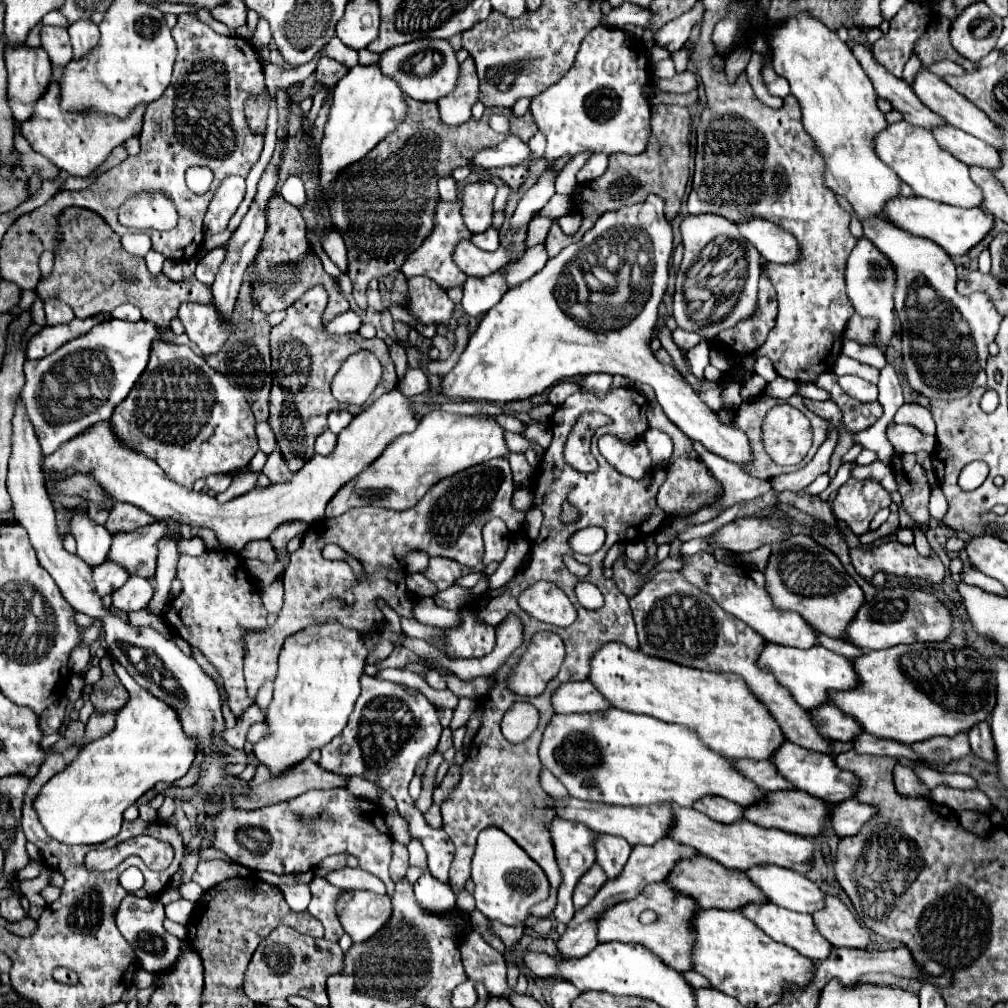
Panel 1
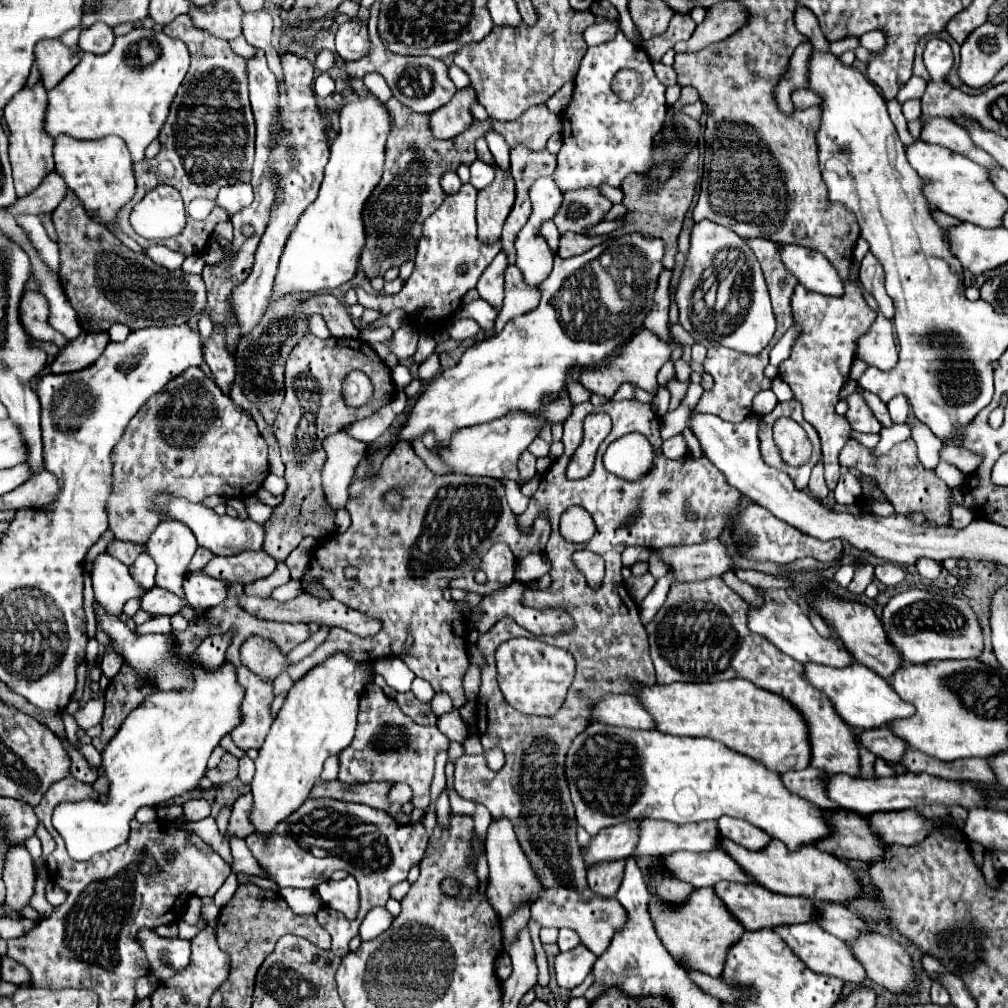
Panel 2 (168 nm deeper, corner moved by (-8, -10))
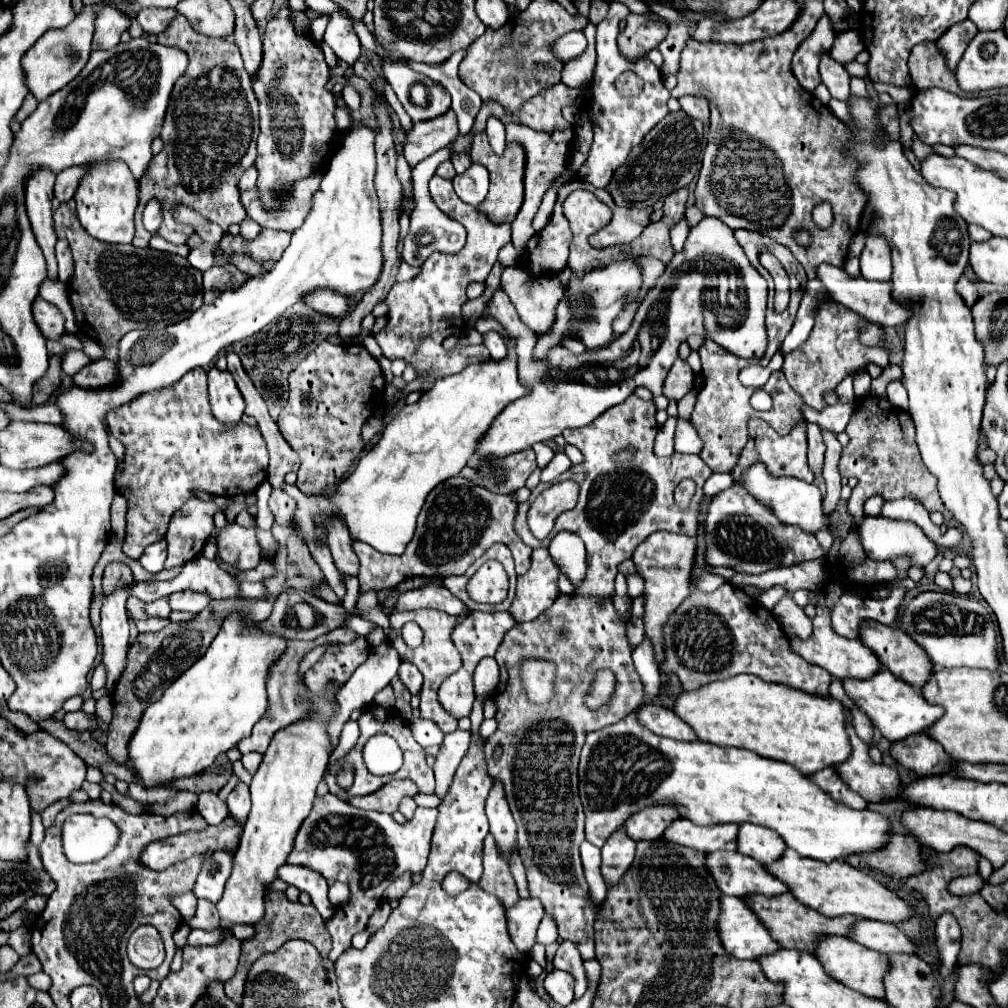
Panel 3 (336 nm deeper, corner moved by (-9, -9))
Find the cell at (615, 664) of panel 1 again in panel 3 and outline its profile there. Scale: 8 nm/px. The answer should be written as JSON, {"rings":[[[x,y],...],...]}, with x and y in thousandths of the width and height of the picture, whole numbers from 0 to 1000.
{"rings":[[[730,670],[690,686],[679,686],[671,691],[669,705],[700,737],[742,743],[784,757],[798,769],[833,759],[843,751],[839,707],[833,695],[774,678],[760,678],[750,670]]]}

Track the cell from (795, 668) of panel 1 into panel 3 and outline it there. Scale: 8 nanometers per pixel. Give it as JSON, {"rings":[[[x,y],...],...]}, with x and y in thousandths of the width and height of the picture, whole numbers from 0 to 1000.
{"rings":[[[873,664],[873,668],[869,668],[869,672],[861,674],[861,676],[843,674],[843,676],[835,676],[835,678],[837,678],[841,691],[863,711],[863,715],[873,723],[873,727],[885,737],[895,735],[909,727],[919,727],[921,721],[927,719],[937,709],[937,703],[933,699],[921,697],[915,691],[913,684],[907,684],[893,672],[885,670],[881,664]]]}

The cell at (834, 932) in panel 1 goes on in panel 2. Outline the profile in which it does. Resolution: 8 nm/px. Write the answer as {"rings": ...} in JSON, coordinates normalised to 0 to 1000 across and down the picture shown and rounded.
{"rings":[[[860,925],[860,927],[852,927],[848,933],[844,933],[840,937],[846,942],[848,950],[852,950],[854,958],[858,960],[860,968],[866,974],[870,974],[872,978],[876,978],[884,984],[900,984],[900,986],[910,984],[910,974],[908,974],[908,962],[904,958],[904,948],[892,935],[888,935],[886,931],[874,929],[870,925]]]}

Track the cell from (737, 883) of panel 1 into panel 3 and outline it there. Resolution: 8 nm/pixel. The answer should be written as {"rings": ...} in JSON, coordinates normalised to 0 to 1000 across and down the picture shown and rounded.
{"rings":[[[778,886],[778,888],[770,888],[770,890],[742,890],[740,894],[748,902],[748,906],[754,910],[754,914],[764,922],[766,930],[778,941],[798,941],[798,943],[802,943],[806,947],[808,947],[808,941],[810,941],[810,934],[815,928],[841,930],[841,922],[845,922],[845,914],[851,914],[845,908],[827,910],[827,912],[817,910],[817,908],[810,906],[808,902],[802,902],[800,898],[790,894],[790,890],[786,886]]]}

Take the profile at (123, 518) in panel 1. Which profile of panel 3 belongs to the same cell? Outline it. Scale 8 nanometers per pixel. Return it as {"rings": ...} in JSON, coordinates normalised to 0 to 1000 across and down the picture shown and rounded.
{"rings":[[[109,559],[103,564],[103,572],[101,572],[101,586],[103,586],[103,590],[111,588],[111,584],[121,584],[121,582],[127,582],[131,578],[133,578],[133,574],[131,574],[131,566],[129,566],[127,561]]]}

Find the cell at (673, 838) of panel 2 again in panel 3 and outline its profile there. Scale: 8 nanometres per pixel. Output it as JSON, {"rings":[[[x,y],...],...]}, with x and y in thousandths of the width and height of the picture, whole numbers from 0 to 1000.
{"rings":[[[673,813],[661,822],[659,832],[690,844],[706,846],[712,842],[730,842],[730,822],[732,818],[726,816],[696,820],[687,818],[683,813]]]}

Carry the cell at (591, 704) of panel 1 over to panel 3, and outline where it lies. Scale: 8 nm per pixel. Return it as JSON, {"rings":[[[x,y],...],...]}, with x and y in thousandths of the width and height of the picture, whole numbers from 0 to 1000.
{"rings":[[[641,699],[633,705],[633,715],[643,719],[643,723],[655,731],[665,731],[671,735],[692,735],[690,727],[687,727],[687,721],[661,701]]]}

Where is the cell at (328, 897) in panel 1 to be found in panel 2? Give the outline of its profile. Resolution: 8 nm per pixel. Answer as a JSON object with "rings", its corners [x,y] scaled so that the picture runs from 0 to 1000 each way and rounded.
{"rings":[[[305,794],[293,808],[287,808],[269,827],[247,827],[243,831],[249,847],[255,851],[257,859],[265,865],[265,869],[275,875],[277,879],[293,879],[293,881],[313,881],[316,879],[316,869],[328,869],[332,863],[344,863],[354,875],[356,875],[356,905],[352,913],[344,913],[338,905],[330,901],[318,901],[314,905],[314,915],[328,927],[330,938],[328,944],[340,950],[346,944],[346,935],[350,929],[354,929],[354,921],[364,907],[364,903],[372,899],[382,899],[386,893],[386,883],[390,877],[404,871],[404,865],[410,857],[418,855],[422,841],[424,841],[424,827],[420,817],[402,819],[396,817],[392,812],[388,812],[382,804],[374,804],[360,798],[348,798],[348,796],[336,796],[336,794]]]}

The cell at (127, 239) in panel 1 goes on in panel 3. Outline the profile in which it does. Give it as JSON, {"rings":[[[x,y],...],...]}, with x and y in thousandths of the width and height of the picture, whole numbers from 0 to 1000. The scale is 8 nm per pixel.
{"rings":[[[101,160],[89,164],[83,174],[73,199],[77,203],[77,217],[81,225],[101,241],[131,241],[133,237],[133,209],[137,205],[137,182],[127,164],[121,160]]]}

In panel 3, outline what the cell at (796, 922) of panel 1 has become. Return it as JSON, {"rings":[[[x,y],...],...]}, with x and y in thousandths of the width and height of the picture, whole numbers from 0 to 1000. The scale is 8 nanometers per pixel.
{"rings":[[[817,930],[817,932],[813,932],[813,936],[810,936],[810,949],[815,955],[815,959],[819,961],[819,965],[825,967],[835,977],[839,977],[859,989],[877,991],[877,967],[883,963],[881,947],[873,947],[839,930]]]}

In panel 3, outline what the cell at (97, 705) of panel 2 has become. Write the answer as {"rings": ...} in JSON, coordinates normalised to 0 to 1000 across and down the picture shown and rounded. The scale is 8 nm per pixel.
{"rings":[[[73,705],[73,707],[65,707],[62,717],[69,725],[85,725],[89,721],[95,721],[95,711],[93,709],[85,709],[81,705]]]}

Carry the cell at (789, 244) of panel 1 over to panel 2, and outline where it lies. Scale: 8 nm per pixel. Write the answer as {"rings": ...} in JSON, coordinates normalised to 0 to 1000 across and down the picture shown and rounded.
{"rings":[[[773,242],[771,248],[779,266],[801,288],[824,292],[824,294],[836,292],[834,276],[816,252],[799,244],[789,244],[789,242]]]}

